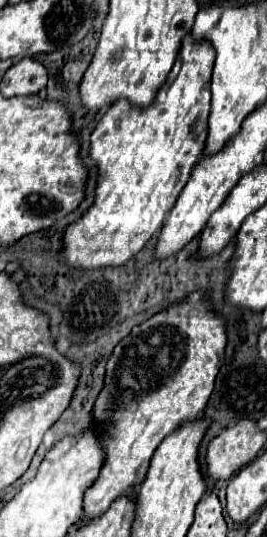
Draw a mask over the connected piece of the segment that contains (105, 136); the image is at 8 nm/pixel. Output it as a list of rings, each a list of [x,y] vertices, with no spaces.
[[[188,32],[182,38],[182,48],[170,70],[166,82],[158,90],[152,106],[138,108],[128,104],[128,100],[116,100],[100,118],[98,126],[92,132],[90,156],[98,162],[98,188],[96,200],[92,208],[84,214],[84,218],[76,220],[68,226],[64,236],[62,254],[66,262],[74,268],[104,268],[104,266],[122,266],[136,252],[144,248],[144,244],[152,238],[154,232],[162,228],[166,212],[174,206],[180,196],[194,164],[198,162],[204,142],[208,136],[208,110],[210,110],[210,90],[208,82],[212,80],[212,46],[204,46],[204,42],[192,42],[192,34]]]

